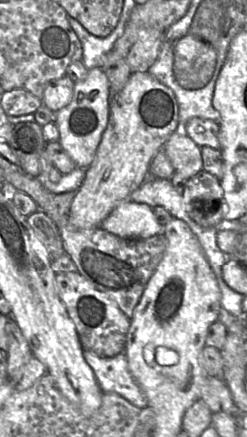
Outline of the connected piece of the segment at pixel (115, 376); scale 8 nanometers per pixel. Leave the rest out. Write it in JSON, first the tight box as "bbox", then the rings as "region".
{"bbox":[84,350,147,408],"region":[[[84,350],[84,358],[103,392],[116,393],[139,408],[147,407],[146,397],[129,370],[124,352],[114,357],[100,357]]]}

